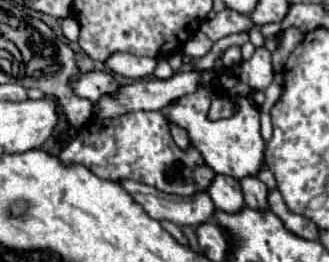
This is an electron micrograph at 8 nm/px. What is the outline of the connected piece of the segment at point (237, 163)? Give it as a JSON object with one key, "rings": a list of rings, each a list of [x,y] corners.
{"rings":[[[199,88],[197,92],[185,96],[183,100],[177,100],[175,104],[167,104],[161,108],[161,114],[169,124],[175,124],[183,130],[187,130],[189,142],[199,154],[203,156],[205,164],[215,172],[215,174],[225,174],[233,176],[235,180],[257,174],[261,162],[265,160],[263,156],[263,138],[259,132],[259,110],[255,108],[253,100],[249,96],[238,95],[234,99],[239,109],[235,116],[227,120],[209,120],[209,88]]]}

